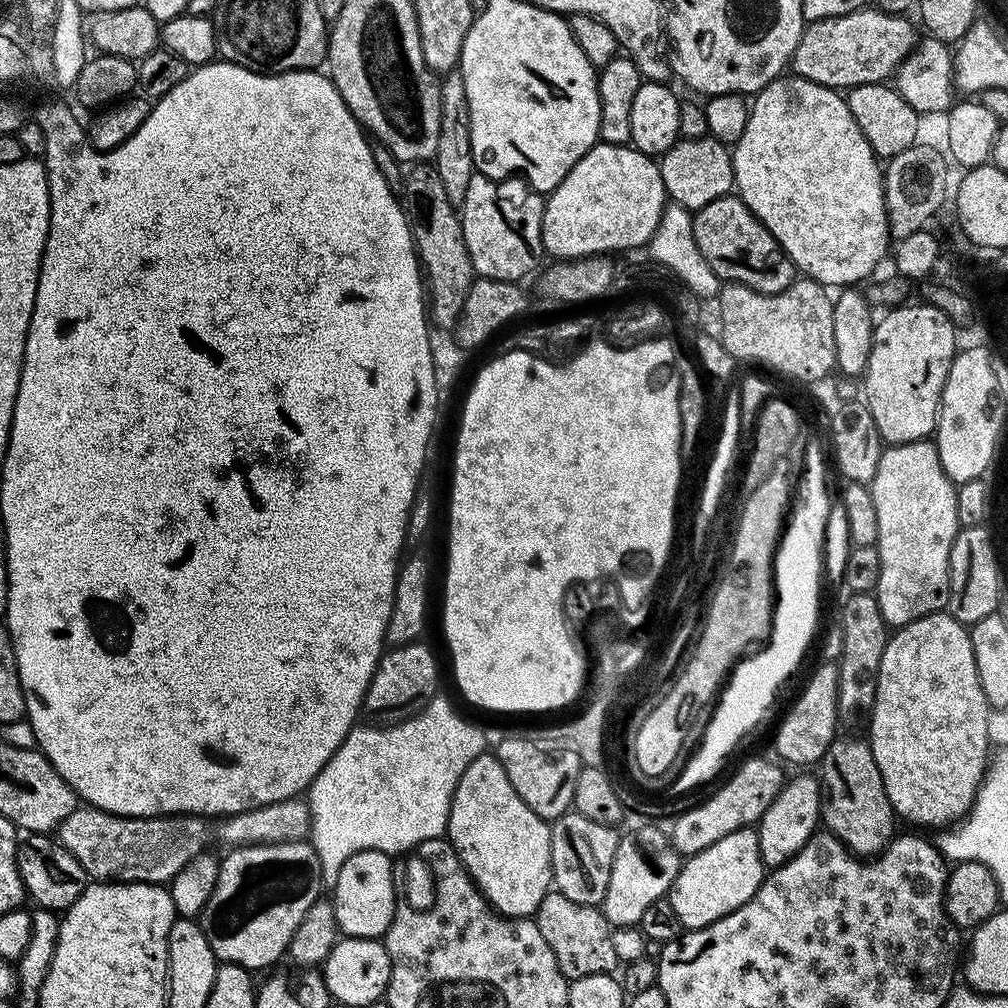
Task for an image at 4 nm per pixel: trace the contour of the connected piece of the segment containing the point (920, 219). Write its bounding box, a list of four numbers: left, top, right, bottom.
[884,111,969,239]

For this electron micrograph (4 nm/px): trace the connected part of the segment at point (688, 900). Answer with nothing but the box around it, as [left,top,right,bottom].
[666,826,765,929]

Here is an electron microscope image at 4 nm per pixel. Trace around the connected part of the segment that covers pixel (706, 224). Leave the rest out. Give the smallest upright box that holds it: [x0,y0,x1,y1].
[693,195,780,292]

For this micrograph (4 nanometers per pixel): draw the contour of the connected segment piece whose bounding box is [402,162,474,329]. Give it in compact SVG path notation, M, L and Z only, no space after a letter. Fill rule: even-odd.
M416 162L409 168L412 169L404 180L402 207L412 230L412 242L416 246L418 260L428 265L432 272L436 318L440 324L455 329L467 292L474 281L472 256L468 253L470 240L464 231L461 213L444 190L444 183L435 166L428 162Z

